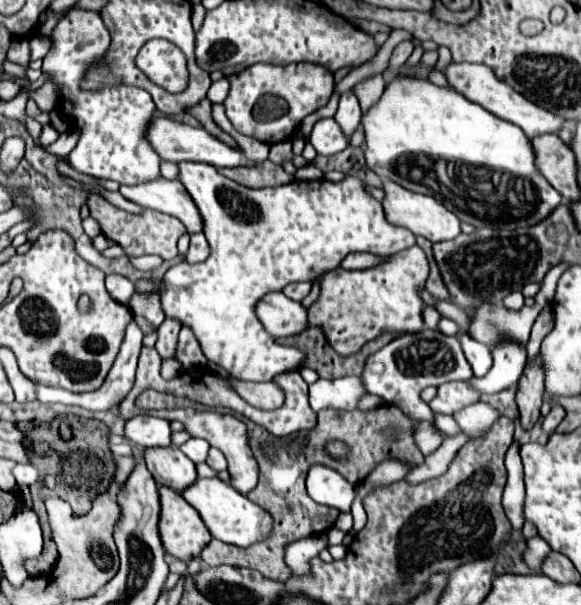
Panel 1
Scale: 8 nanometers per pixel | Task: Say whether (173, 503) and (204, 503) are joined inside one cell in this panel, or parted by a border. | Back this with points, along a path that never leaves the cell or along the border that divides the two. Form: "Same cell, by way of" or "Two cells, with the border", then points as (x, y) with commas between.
Two cells, with the border (180, 492), (181, 497), (195, 511), (199, 512), (203, 523), (205, 523), (214, 538)

